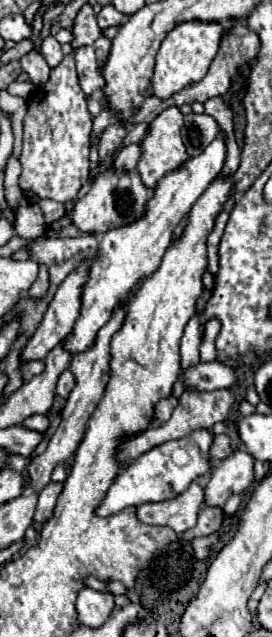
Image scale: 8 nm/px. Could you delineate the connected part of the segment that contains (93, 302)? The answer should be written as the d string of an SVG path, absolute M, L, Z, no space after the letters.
M220 131L216 141L212 141L198 157L188 159L184 165L180 165L180 169L166 173L156 183L156 189L152 189L154 193L148 199L144 217L138 217L132 225L122 225L106 231L104 239L100 241L96 263L90 269L90 279L84 285L80 317L72 333L66 337L66 349L70 353L86 351L94 343L98 329L110 319L114 307L126 301L128 293L140 279L146 279L160 267L164 253L172 243L174 227L180 223L182 217L188 215L188 211L192 209L196 199L204 193L204 189L208 189L208 185L220 175L224 161L226 161L226 137L224 131Z

